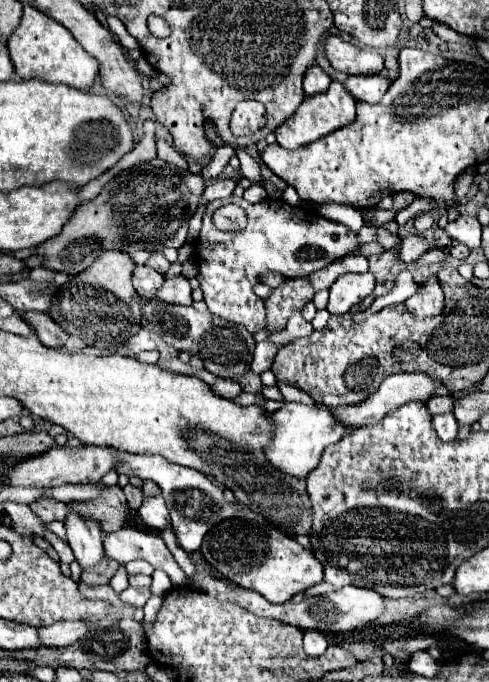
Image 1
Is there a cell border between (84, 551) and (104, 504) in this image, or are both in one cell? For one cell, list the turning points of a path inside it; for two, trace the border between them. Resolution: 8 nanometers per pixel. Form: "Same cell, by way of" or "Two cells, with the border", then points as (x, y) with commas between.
Two cells, with the border (68, 506), (86, 520), (98, 523), (103, 535)

